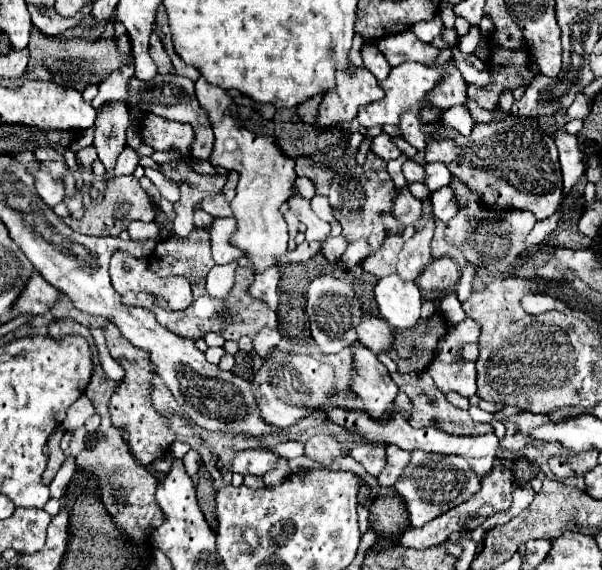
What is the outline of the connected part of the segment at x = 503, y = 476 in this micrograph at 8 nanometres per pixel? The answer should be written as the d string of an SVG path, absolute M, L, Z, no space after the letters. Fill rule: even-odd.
M496 466L494 472L490 472L490 476L484 476L482 478L482 486L480 490L466 502L458 504L456 508L452 508L450 512L430 520L430 524L422 526L422 528L410 528L402 534L396 536L396 542L404 548L416 548L416 550L422 550L422 548L430 548L430 546L436 546L436 544L442 544L452 532L460 532L464 528L478 528L482 524L482 520L486 520L486 516L492 516L496 512L502 512L502 510L508 510L512 504L512 470L506 468L506 466Z

